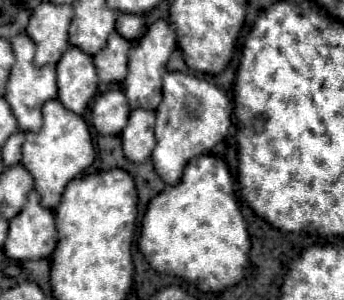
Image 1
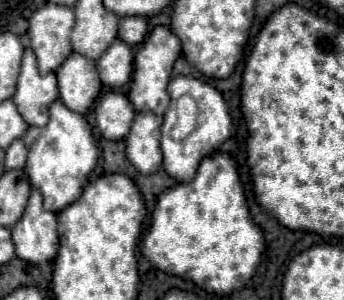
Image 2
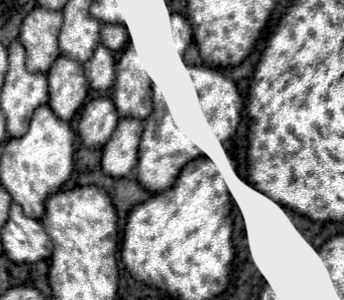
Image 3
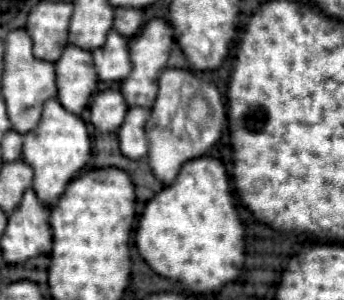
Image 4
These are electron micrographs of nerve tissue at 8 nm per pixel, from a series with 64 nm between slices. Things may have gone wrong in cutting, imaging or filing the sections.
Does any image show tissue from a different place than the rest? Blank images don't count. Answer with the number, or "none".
none

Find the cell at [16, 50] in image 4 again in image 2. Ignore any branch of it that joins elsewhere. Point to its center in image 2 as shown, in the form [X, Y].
[35, 93]

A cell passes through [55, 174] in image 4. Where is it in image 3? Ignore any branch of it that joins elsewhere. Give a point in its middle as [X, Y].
[40, 162]

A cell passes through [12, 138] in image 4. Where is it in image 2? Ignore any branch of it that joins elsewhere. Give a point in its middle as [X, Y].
[16, 154]

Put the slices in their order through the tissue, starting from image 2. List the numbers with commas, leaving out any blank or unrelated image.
2, 3, 1, 4

